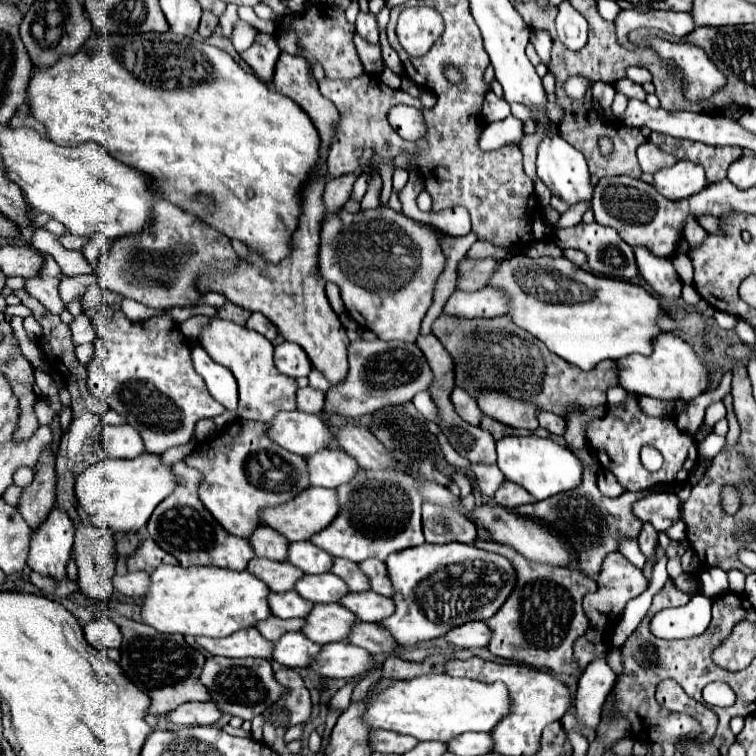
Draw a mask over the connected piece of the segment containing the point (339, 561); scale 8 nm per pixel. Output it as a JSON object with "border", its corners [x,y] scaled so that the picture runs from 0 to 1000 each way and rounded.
{"border":[[[443,738],[443,746],[438,751],[440,759],[446,759],[448,765],[454,765],[462,775],[464,783],[480,783],[488,780],[488,765],[483,762],[483,757],[475,751],[475,746],[456,741],[456,738]]]}

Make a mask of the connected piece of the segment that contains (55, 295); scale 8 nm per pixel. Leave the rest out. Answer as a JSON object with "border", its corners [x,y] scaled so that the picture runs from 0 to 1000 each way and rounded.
{"border":[[[60,336],[52,362],[44,368],[32,369],[33,384],[44,394],[49,394],[67,415],[81,415],[86,410],[86,402],[78,392],[81,368],[83,368],[83,360],[78,349],[65,336]]]}

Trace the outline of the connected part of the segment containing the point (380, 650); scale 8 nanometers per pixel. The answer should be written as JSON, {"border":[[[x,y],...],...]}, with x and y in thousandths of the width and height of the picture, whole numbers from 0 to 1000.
{"border":[[[475,823],[475,828],[464,833],[462,849],[488,860],[491,865],[517,865],[522,862],[525,854],[520,841],[504,825],[485,825],[485,823]]]}

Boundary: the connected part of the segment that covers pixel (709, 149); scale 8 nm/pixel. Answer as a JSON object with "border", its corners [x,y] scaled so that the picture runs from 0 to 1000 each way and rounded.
{"border":[[[861,177],[858,183],[866,193],[874,198],[896,206],[898,212],[914,212],[919,217],[927,217],[935,228],[938,241],[954,241],[962,235],[962,222],[967,214],[972,214],[983,201],[978,193],[938,193],[938,190],[925,190],[909,184],[885,183],[885,180],[872,180]]]}

